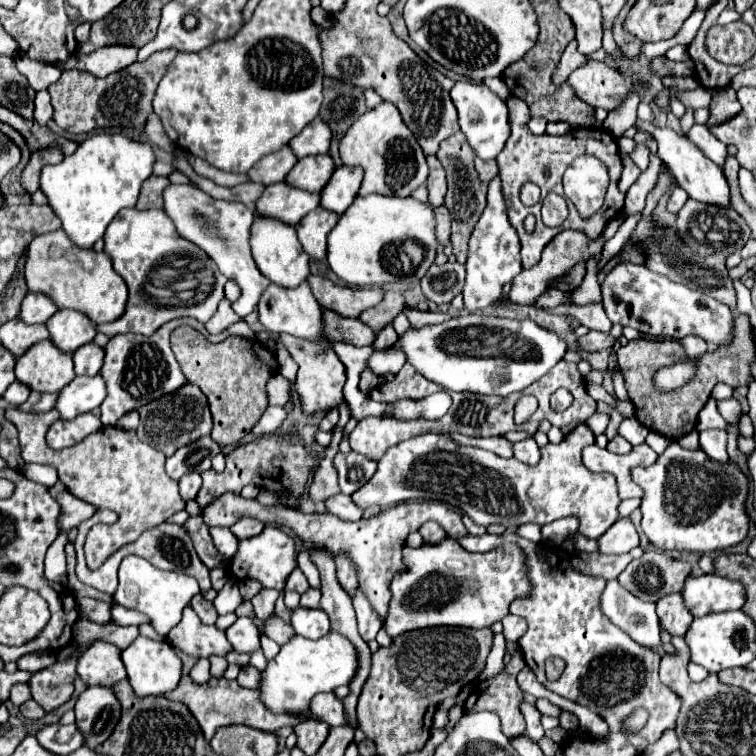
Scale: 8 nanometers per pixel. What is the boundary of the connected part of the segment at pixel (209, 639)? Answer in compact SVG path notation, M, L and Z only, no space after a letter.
M191 606L183 610L181 622L171 628L167 642L195 658L207 658L211 654L225 656L231 650L225 632L217 630L215 626L205 626Z

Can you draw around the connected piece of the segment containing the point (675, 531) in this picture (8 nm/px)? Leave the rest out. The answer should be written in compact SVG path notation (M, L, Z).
M671 442L671 446L651 466L633 468L631 476L643 488L641 528L657 550L709 552L709 550L723 550L727 546L735 546L745 538L749 526L749 516L745 512L747 476L731 462L721 466L709 460L701 450L691 452L681 448L677 442Z

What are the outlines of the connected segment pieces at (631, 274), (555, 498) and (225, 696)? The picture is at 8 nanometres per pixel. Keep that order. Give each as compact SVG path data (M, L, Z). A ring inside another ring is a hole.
M617 264L605 274L601 288L605 312L613 324L631 326L645 336L667 336L681 340L693 334L701 336L705 342L713 342L715 346L731 344L731 336L735 330L731 308L709 298L703 292L671 282L667 276L653 274L647 266Z
M581 424L573 432L569 432L559 444L549 442L547 446L543 446L541 460L537 466L527 466L515 458L499 458L497 454L481 450L481 448L461 446L447 434L421 434L389 448L383 460L379 462L375 476L363 488L359 488L351 496L351 500L359 504L359 508L369 508L369 506L383 508L383 506L393 506L411 498L441 500L441 502L461 508L479 526L503 524L505 528L517 528L527 522L543 526L565 516L575 516L579 520L577 534L585 538L599 538L619 518L621 498L615 488L615 478L609 472L595 474L583 466L581 450L593 442L595 442L593 432L585 424Z
M187 674L181 676L179 686L173 692L165 694L169 700L179 700L183 702L191 714L195 716L195 720L199 722L203 736L207 742L211 742L211 736L215 734L215 730L223 728L223 726L231 726L231 724L243 724L243 726L251 726L251 728L259 728L265 732L275 732L281 726L295 726L305 718L299 716L289 716L289 714L273 714L269 712L261 700L259 700L259 692L257 690L249 690L237 684L237 680L227 680L227 678L215 678L211 676L207 684L195 684Z

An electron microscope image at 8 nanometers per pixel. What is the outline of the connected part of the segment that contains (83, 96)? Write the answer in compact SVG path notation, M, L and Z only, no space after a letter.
M161 50L151 54L145 62L135 62L123 72L97 78L87 72L63 72L61 78L47 90L55 108L55 124L71 134L87 134L97 128L143 128L153 112L151 100L155 96L159 80L165 76L169 64L177 56L177 50Z

